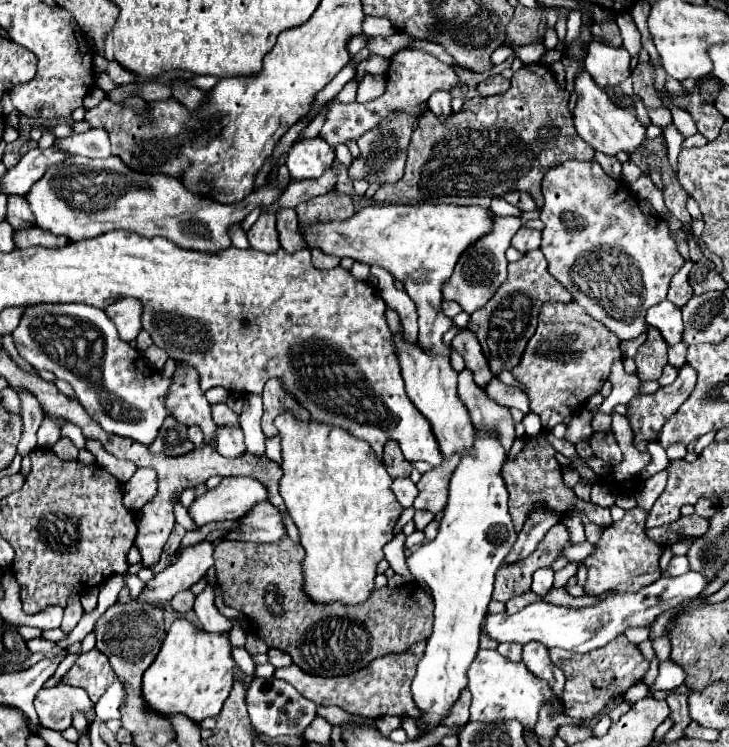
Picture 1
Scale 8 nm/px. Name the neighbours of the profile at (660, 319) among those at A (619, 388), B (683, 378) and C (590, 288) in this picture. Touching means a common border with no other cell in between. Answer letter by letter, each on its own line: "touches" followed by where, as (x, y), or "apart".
A: apart
B: apart
C: touches (649, 308)

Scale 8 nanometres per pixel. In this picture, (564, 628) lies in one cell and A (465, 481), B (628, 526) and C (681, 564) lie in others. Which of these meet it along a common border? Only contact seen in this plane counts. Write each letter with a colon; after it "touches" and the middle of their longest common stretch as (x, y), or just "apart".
A: touches (483, 622)
B: touches (640, 589)
C: touches (677, 575)

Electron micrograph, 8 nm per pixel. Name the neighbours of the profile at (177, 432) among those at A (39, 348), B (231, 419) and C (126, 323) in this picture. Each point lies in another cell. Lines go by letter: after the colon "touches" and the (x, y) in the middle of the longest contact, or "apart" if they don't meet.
A: touches (159, 431)
B: apart
C: apart

